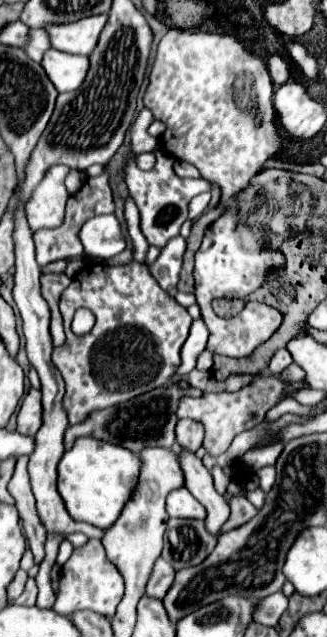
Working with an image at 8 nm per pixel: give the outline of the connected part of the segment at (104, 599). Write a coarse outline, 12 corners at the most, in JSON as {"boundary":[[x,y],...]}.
{"boundary":[[101,542],[75,548],[53,610],[111,618],[123,578]]}

